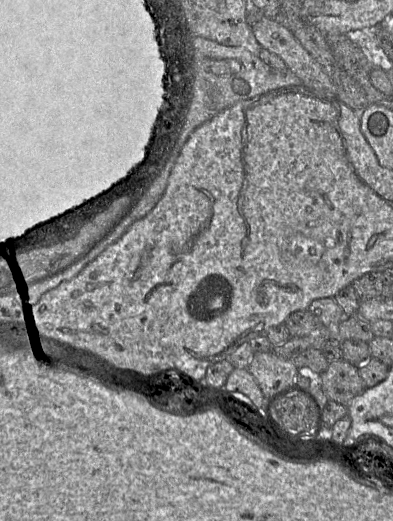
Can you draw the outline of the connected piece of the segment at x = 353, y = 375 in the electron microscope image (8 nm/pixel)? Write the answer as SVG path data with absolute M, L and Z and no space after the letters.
M344 359L328 364L321 374L321 386L329 400L346 405L366 388L358 367Z

